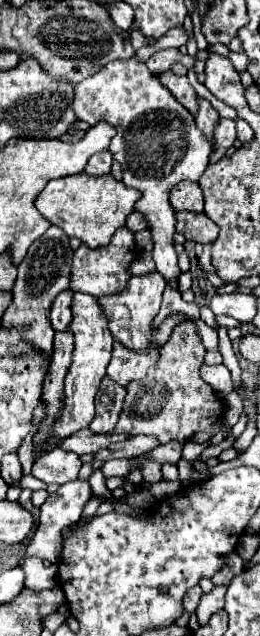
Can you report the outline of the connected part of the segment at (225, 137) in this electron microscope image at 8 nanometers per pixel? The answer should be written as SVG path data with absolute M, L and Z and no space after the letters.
M219 118L215 124L215 132L213 132L213 154L209 158L211 164L215 164L217 160L221 160L227 152L229 146L233 146L237 134L235 134L235 122L229 118Z

